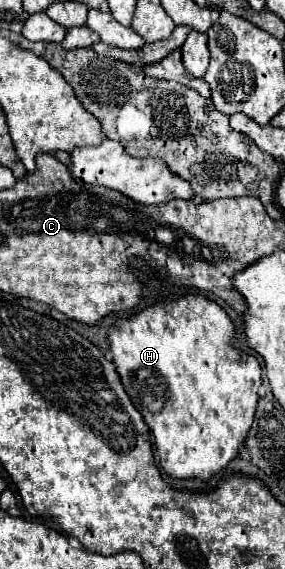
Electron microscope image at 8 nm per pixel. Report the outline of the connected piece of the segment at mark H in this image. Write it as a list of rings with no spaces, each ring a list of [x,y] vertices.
[[[165,295],[139,313],[117,319],[107,339],[125,393],[155,437],[161,467],[173,477],[197,479],[221,471],[247,437],[261,385],[259,361],[237,347],[237,327],[225,309],[203,295]]]

